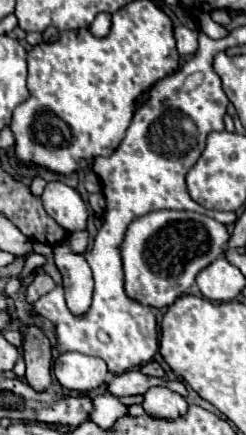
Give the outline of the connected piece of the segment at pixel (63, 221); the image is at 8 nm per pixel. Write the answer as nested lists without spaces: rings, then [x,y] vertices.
[[[50,181],[44,187],[42,193],[44,209],[50,217],[56,219],[58,225],[62,225],[68,233],[74,233],[78,229],[86,229],[86,203],[82,201],[80,193],[62,183],[62,181]]]

